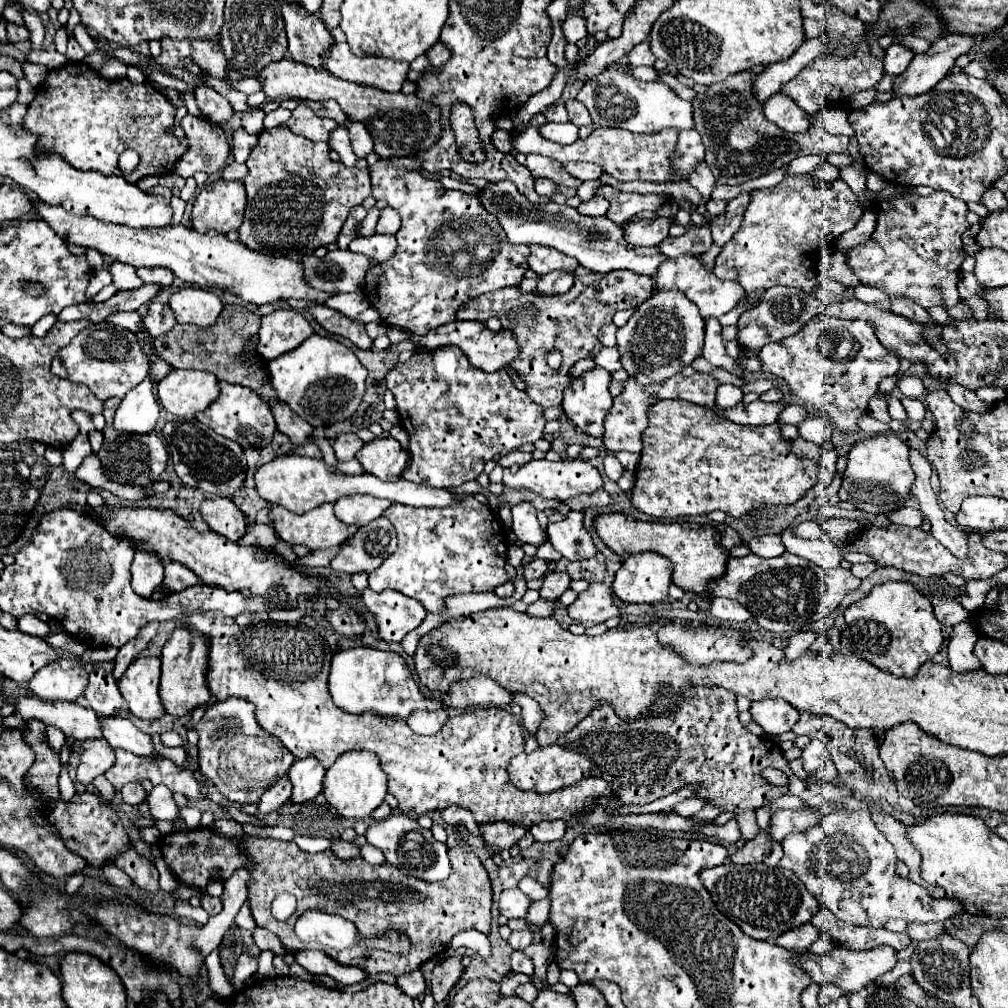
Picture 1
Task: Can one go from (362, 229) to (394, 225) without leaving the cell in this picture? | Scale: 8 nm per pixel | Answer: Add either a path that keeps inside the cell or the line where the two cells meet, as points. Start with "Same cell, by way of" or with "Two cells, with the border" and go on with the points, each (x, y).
Two cells, with the border (377, 234), (378, 219), (382, 214), (382, 210)

